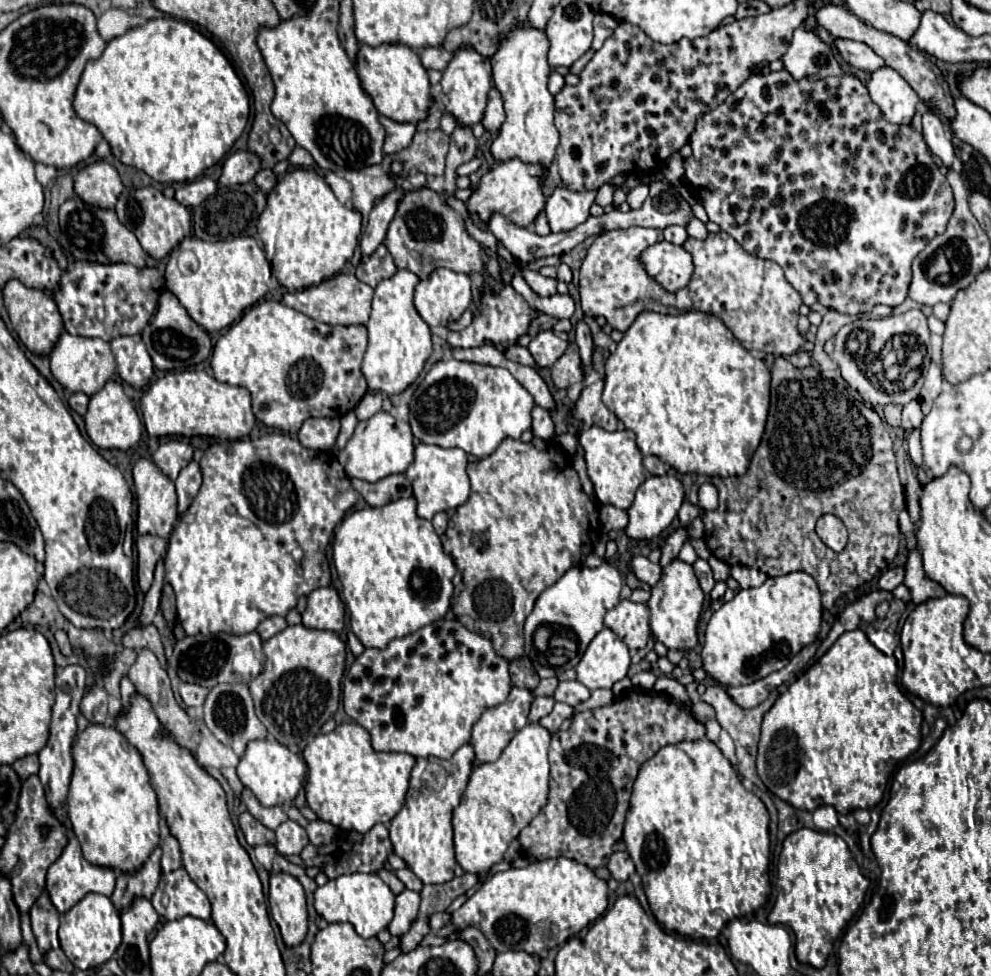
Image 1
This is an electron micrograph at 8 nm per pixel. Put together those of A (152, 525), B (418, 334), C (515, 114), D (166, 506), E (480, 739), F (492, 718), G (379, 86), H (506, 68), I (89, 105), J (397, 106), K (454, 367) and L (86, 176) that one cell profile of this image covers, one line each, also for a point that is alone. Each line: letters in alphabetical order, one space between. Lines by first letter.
A D
B
C H
E F
G J
I
K
L

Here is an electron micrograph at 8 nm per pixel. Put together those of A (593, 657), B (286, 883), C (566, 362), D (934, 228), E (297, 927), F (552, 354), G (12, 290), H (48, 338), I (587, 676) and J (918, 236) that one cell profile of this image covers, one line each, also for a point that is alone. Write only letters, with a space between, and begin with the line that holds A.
A I
B E
C
D J
F
G H

